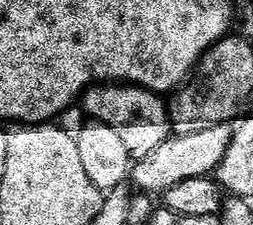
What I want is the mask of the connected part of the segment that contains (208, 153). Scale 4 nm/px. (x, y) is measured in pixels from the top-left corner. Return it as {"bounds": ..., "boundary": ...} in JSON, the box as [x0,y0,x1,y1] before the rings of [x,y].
{"bounds":[131,124,233,198],"boundary":[[[223,124],[210,126],[210,130],[198,130],[198,134],[169,136],[166,142],[162,142],[162,146],[150,150],[150,154],[139,157],[131,165],[131,186],[136,187],[137,193],[160,198],[174,186],[182,186],[182,182],[190,182],[190,178],[211,177],[216,167],[226,158],[226,150],[230,150],[233,131],[232,124]]]}

